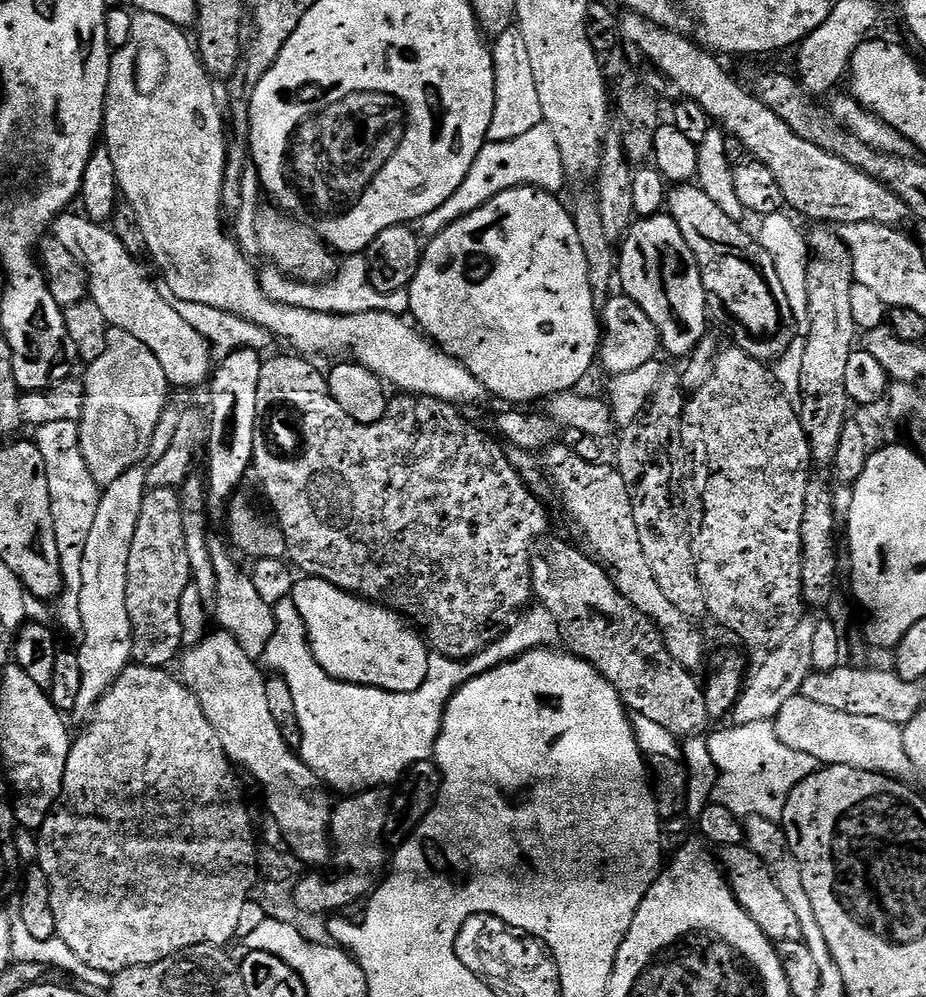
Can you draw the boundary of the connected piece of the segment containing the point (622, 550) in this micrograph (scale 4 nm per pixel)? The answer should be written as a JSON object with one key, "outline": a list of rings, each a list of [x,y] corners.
{"outline":[[[557,442],[544,449],[542,468],[560,495],[561,506],[568,511],[581,538],[588,543],[587,551],[604,565],[626,602],[630,602],[634,610],[646,614],[646,618],[650,618],[659,628],[666,650],[670,650],[670,658],[686,669],[696,670],[706,660],[701,625],[682,614],[682,610],[678,610],[678,606],[674,606],[666,599],[666,594],[662,594],[662,586],[658,586],[658,578],[654,578],[654,570],[650,570],[646,554],[642,554],[638,526],[634,526],[634,506],[630,506],[630,490],[626,490],[626,482],[622,482],[619,467],[611,463],[608,465],[608,462],[584,462],[571,447],[563,448],[562,444]]]}

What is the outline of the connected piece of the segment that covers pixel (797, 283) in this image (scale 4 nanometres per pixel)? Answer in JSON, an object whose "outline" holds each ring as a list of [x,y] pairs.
{"outline":[[[779,211],[763,217],[760,222],[762,226],[760,233],[758,232],[758,239],[774,261],[778,278],[781,279],[782,290],[785,291],[786,298],[789,299],[791,314],[795,320],[796,335],[793,336],[792,344],[786,354],[775,361],[772,377],[784,396],[796,404],[799,403],[801,396],[802,363],[806,348],[805,338],[810,334],[809,294],[806,285],[806,270],[808,269],[810,253],[805,233],[800,232],[799,228],[785,214],[787,213]]]}

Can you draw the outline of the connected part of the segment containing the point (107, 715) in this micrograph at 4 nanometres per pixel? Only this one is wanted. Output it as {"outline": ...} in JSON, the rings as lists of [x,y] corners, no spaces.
{"outline":[[[129,666],[124,669],[123,674],[116,679],[114,686],[104,697],[101,698],[96,706],[94,715],[91,717],[88,732],[84,732],[79,737],[75,737],[72,749],[68,755],[68,764],[64,768],[62,777],[62,787],[60,788],[60,799],[56,801],[56,807],[49,814],[47,822],[38,829],[38,841],[40,845],[40,856],[38,866],[46,874],[48,885],[50,886],[50,906],[54,910],[54,922],[56,923],[56,934],[78,958],[82,958],[85,968],[102,970],[113,974],[126,970],[130,966],[146,966],[147,964],[156,964],[159,960],[165,960],[171,956],[177,955],[199,944],[214,944],[217,946],[228,946],[228,943],[236,936],[236,931],[240,928],[240,919],[244,916],[244,903],[249,903],[254,877],[256,875],[256,865],[258,863],[258,847],[252,841],[252,820],[248,817],[248,808],[240,801],[240,784],[236,781],[234,765],[228,759],[226,750],[222,742],[217,738],[214,726],[206,722],[206,714],[202,714],[202,706],[198,698],[194,698],[192,691],[186,687],[179,679],[171,676],[171,671],[162,668],[146,668],[143,666]]]}

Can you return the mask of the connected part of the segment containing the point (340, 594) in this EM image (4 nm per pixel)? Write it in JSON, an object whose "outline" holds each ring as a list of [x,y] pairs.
{"outline":[[[316,576],[297,579],[290,599],[306,622],[308,645],[318,666],[335,680],[387,692],[413,692],[426,682],[429,645],[400,613],[353,596]]]}

